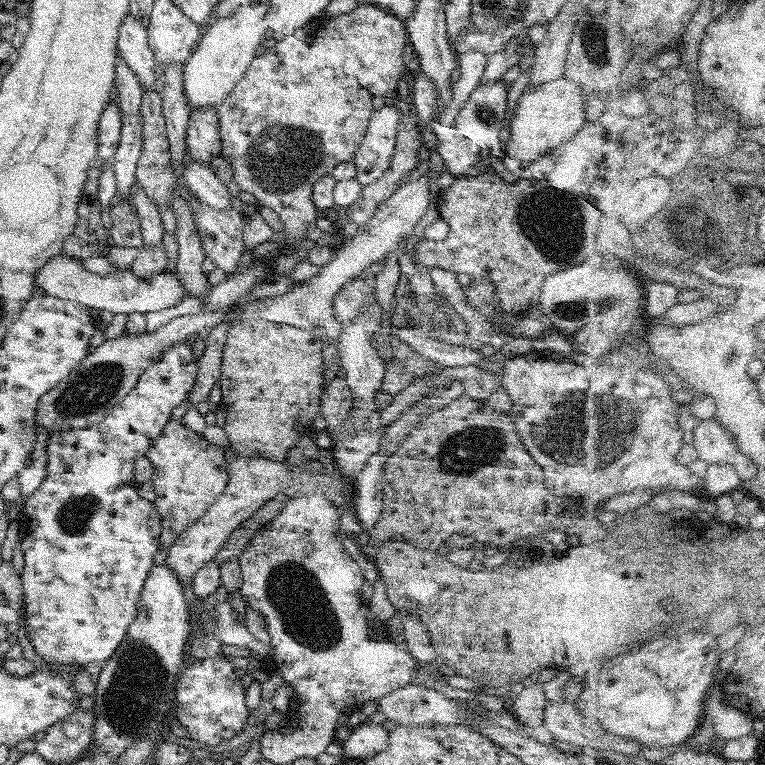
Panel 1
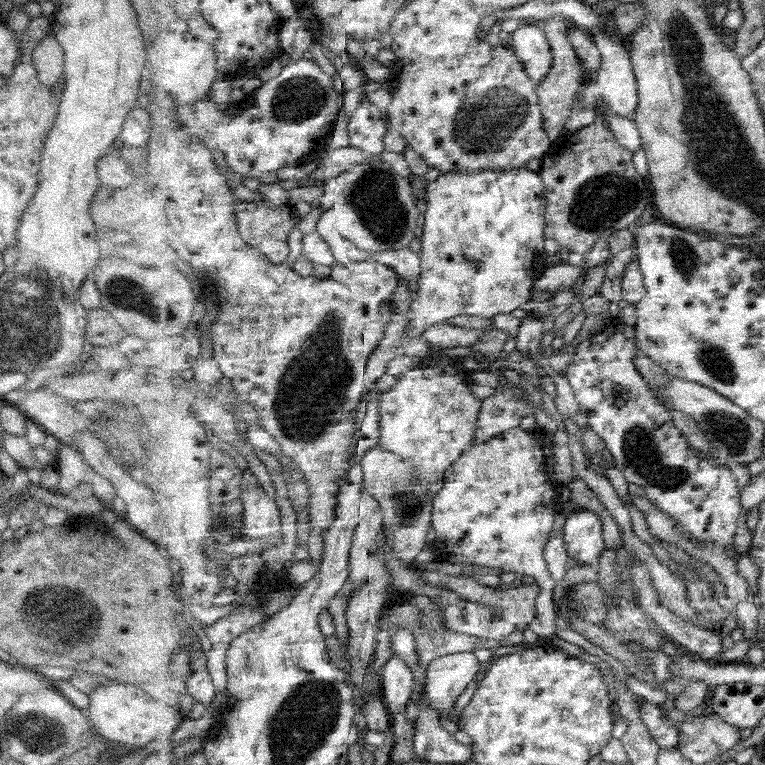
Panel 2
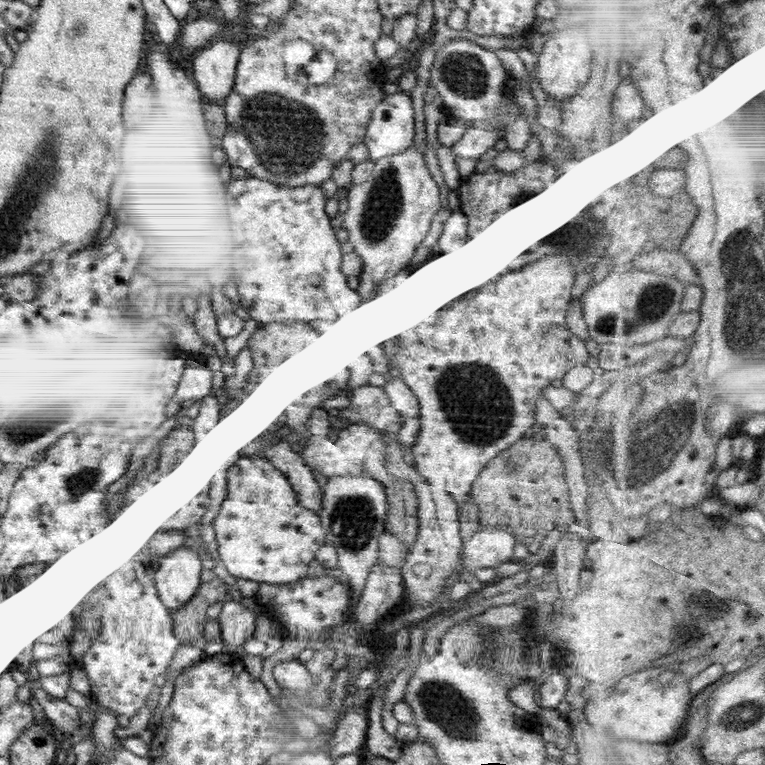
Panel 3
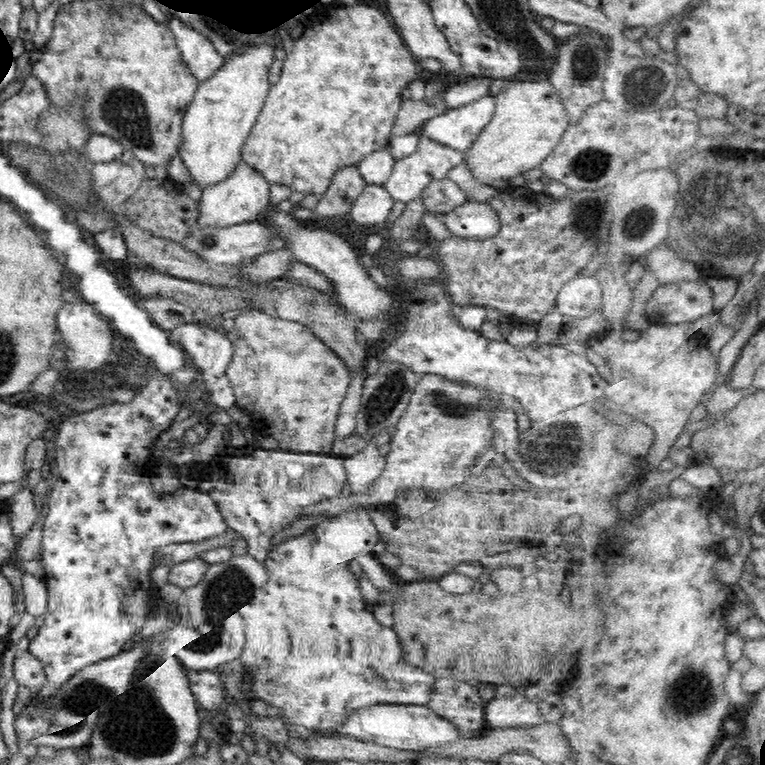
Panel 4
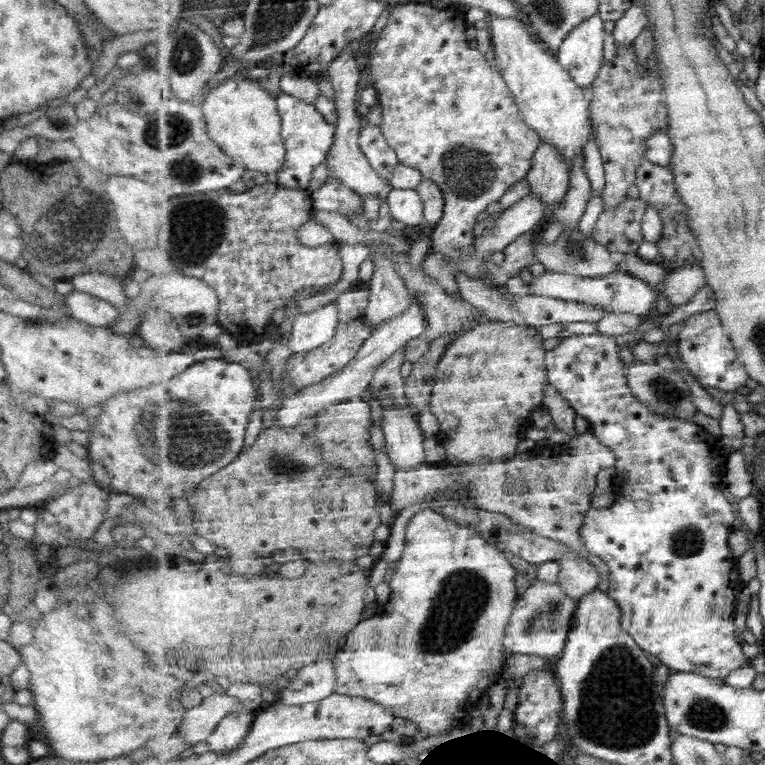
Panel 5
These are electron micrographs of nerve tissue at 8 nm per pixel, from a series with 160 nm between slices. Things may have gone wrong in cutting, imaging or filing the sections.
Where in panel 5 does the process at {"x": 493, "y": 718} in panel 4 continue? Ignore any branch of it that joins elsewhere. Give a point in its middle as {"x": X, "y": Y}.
{"x": 201, "y": 722}

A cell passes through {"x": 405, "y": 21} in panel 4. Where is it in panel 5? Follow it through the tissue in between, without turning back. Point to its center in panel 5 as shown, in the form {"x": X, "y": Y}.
{"x": 347, "y": 161}

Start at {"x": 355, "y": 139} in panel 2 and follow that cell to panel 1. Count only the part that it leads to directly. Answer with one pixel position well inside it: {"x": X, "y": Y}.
{"x": 372, "y": 156}

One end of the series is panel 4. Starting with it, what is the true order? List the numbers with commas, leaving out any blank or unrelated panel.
4, 5, 1, 3, 2

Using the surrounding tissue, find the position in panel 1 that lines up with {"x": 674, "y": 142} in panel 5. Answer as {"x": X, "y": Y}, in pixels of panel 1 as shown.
{"x": 79, "y": 135}

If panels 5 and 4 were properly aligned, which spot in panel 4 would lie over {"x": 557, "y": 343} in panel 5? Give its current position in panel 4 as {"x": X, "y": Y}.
{"x": 221, "y": 334}

